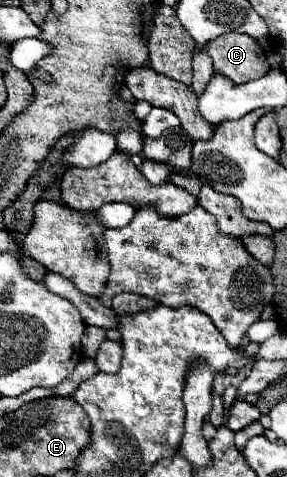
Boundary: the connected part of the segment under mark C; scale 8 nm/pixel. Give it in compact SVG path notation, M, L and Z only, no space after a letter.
M226 33L208 43L214 71L230 77L234 83L248 83L268 73L270 65L262 47L248 35Z

